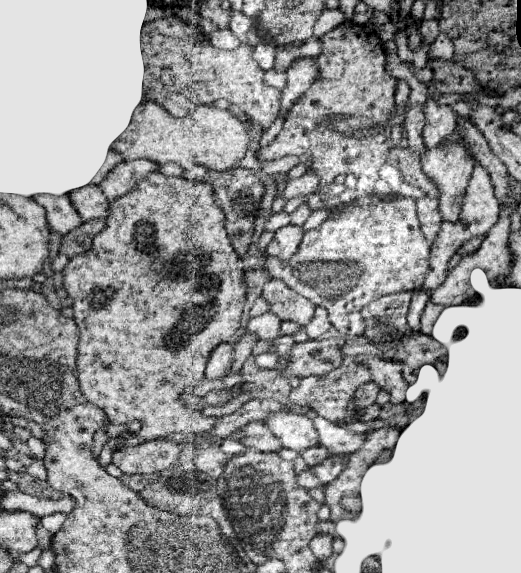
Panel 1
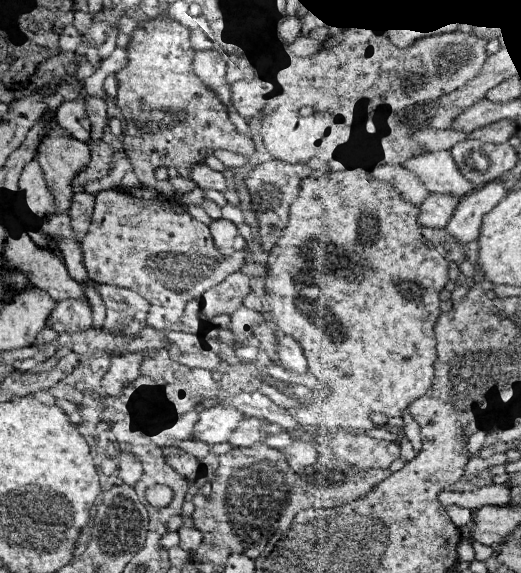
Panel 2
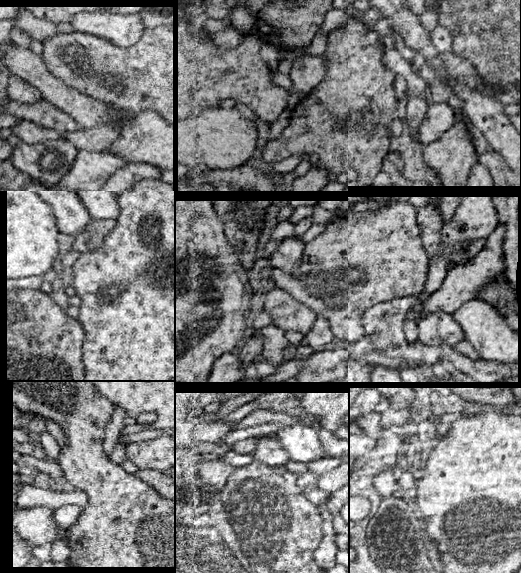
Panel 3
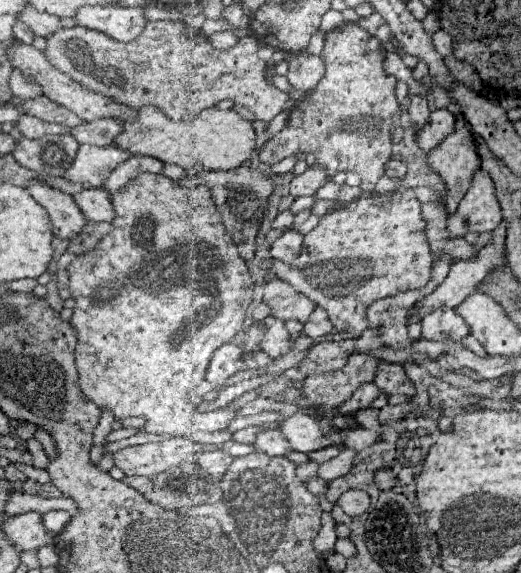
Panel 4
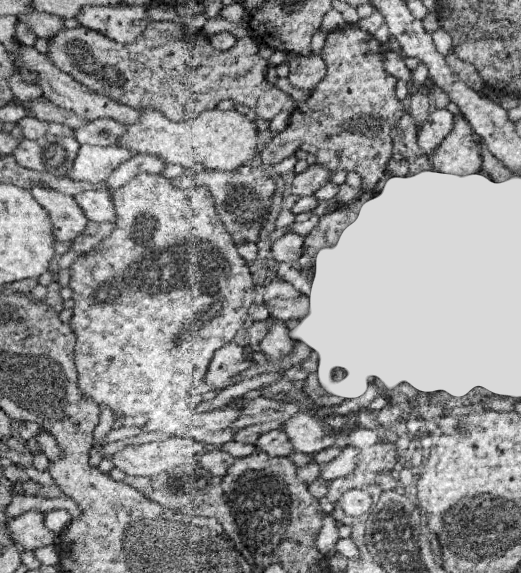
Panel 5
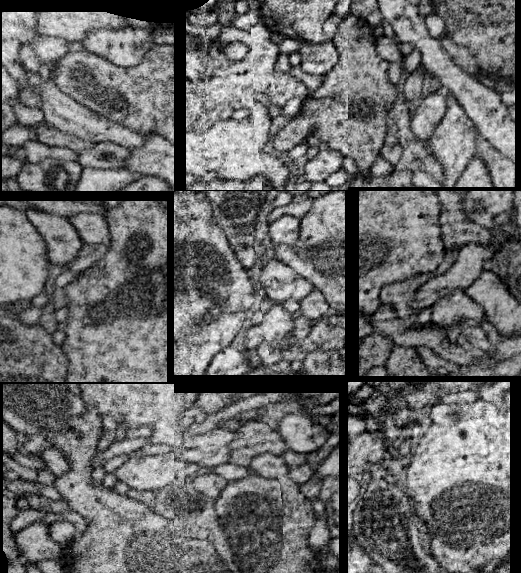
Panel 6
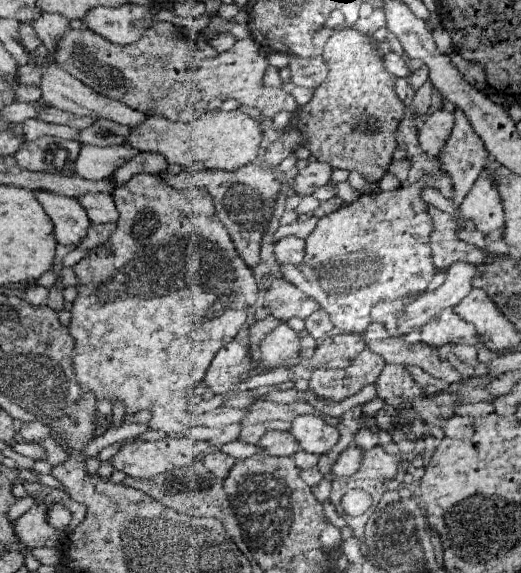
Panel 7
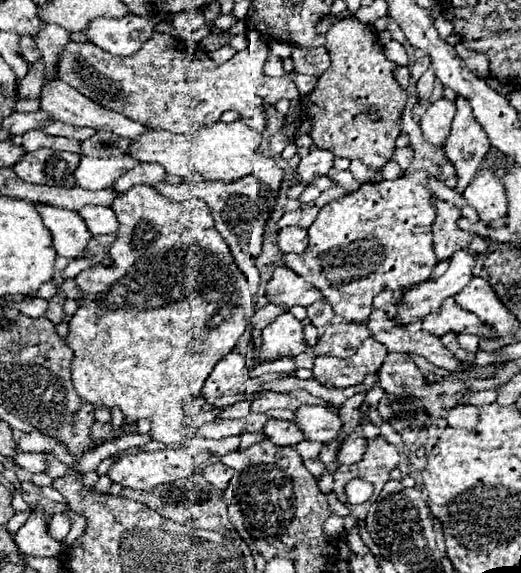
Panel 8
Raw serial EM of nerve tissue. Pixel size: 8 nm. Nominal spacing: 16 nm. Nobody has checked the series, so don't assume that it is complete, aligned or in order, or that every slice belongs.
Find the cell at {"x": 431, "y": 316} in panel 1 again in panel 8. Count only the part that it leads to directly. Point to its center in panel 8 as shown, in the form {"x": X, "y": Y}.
{"x": 450, "y": 319}

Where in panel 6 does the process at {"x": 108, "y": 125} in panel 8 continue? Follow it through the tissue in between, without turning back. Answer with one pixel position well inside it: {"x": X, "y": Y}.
{"x": 61, "y": 111}

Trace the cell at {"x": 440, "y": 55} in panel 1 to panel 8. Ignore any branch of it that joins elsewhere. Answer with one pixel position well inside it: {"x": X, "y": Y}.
{"x": 444, "y": 29}

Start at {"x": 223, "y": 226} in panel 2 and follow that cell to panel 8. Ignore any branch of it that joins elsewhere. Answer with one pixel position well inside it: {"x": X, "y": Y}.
{"x": 293, "y": 240}

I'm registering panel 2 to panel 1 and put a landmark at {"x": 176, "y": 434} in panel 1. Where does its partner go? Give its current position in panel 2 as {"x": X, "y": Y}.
{"x": 336, "y": 427}

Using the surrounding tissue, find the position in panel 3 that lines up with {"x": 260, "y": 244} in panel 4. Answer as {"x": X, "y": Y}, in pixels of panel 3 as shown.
{"x": 262, "y": 254}

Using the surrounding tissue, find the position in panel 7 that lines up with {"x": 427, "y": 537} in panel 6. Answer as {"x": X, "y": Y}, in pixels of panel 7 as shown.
{"x": 439, "y": 549}

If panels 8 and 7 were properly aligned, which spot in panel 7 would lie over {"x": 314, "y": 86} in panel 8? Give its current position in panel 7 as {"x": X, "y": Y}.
{"x": 313, "y": 97}

